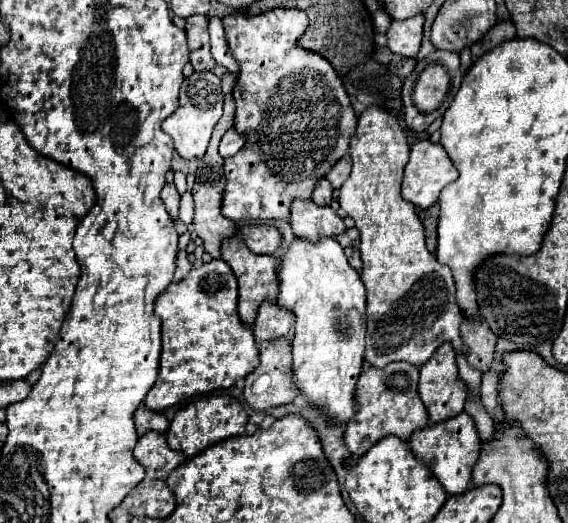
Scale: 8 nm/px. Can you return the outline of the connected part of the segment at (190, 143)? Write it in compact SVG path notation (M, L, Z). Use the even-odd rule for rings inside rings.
M193 73L187 77L181 85L181 99L179 99L179 109L169 115L161 129L171 135L175 143L175 151L191 161L191 159L201 159L207 151L213 127L217 125L217 119L223 113L223 91L221 91L221 79L213 73Z

